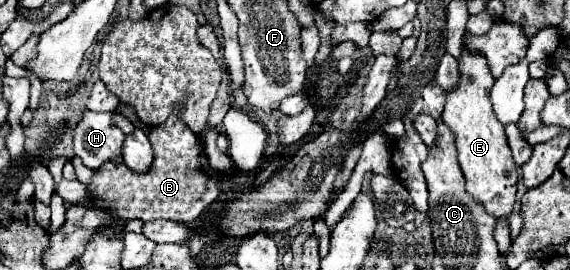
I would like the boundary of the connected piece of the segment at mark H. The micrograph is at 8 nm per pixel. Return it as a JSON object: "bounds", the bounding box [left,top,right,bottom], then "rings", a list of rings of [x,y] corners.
{"bounds":[74,109,124,169],"rings":[[[86,109],[74,129],[74,153],[86,167],[98,169],[110,159],[122,159],[122,137],[124,133],[114,125],[110,113]]]}

